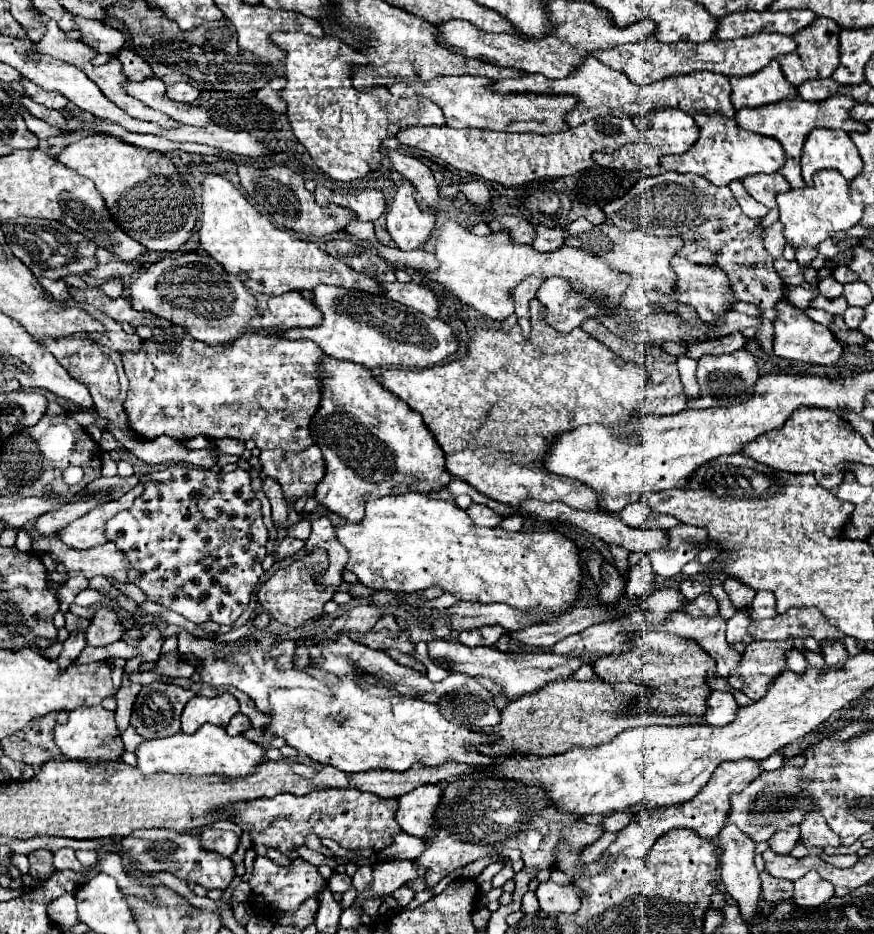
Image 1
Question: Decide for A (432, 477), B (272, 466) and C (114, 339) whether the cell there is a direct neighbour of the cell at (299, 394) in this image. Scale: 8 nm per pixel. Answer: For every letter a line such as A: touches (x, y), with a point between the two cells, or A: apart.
A: touches (319, 402)
B: touches (288, 451)
C: touches (134, 352)

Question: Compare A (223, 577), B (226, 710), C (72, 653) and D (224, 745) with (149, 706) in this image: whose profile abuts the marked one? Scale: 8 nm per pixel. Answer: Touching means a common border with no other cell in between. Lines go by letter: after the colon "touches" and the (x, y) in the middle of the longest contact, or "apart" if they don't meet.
A: apart
B: touches (182, 711)
C: apart
D: touches (163, 737)

